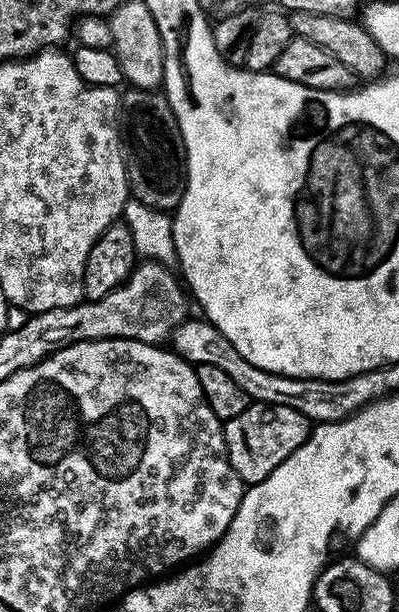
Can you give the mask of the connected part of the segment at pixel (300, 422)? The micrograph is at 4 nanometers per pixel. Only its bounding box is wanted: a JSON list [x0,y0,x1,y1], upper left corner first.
[223,402,310,486]

